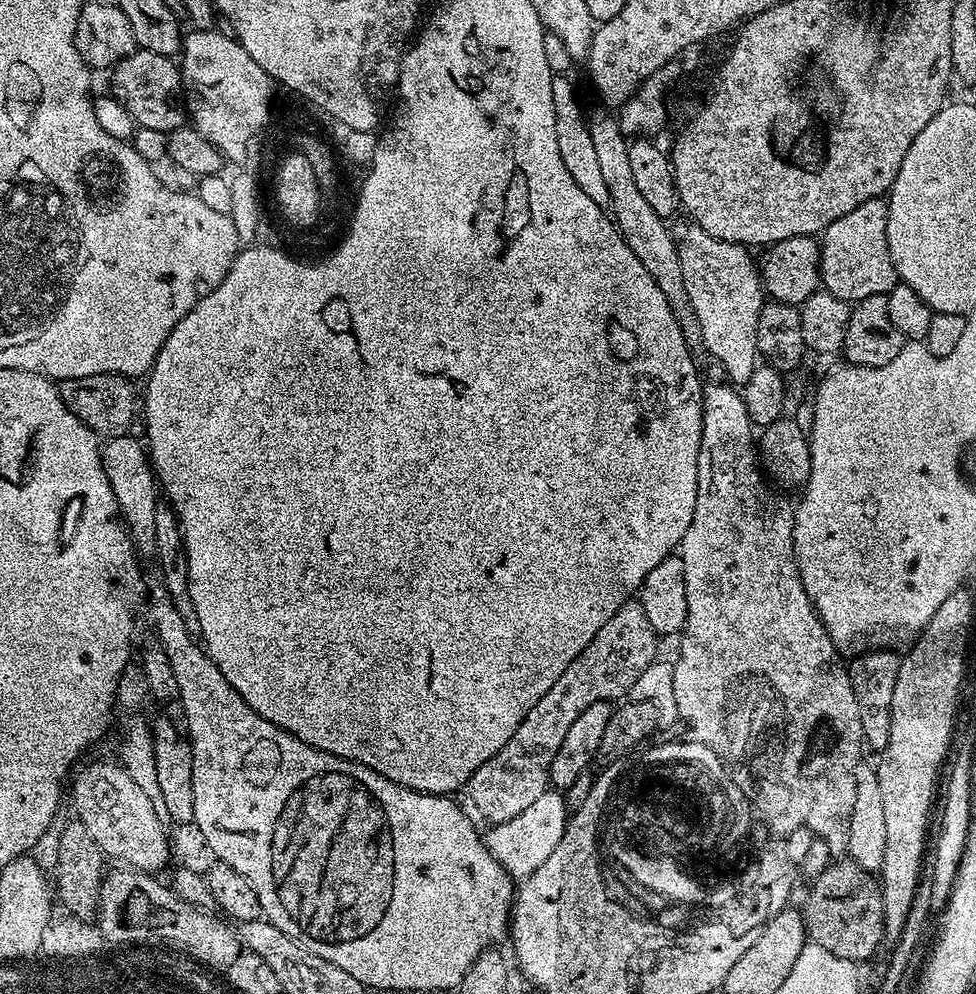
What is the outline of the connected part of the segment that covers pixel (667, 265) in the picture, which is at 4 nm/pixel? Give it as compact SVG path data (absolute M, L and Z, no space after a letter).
M604 114L587 121L590 138L593 139L595 153L598 154L599 169L609 191L610 215L616 221L616 227L624 236L625 242L638 254L638 262L650 270L650 278L658 282L658 290L666 294L666 300L678 322L688 347L693 350L703 349L702 327L687 296L686 285L682 278L682 265L679 261L677 237L667 228L665 217L654 212L653 207L642 198L641 191L634 183L630 167L629 141L620 128L620 121L615 115Z

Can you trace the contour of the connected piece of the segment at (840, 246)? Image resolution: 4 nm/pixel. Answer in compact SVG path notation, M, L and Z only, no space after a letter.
M883 199L862 202L850 214L842 214L819 237L820 283L823 291L849 302L883 296L898 283L896 267L890 258L886 226L888 205Z

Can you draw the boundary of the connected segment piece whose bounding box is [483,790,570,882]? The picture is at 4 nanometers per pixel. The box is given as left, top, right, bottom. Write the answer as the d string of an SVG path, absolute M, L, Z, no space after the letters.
M560 790L543 792L527 810L522 810L518 818L510 818L510 822L493 824L483 833L484 845L494 854L494 858L507 870L513 881L522 882L542 862L546 862L547 856L562 842L562 834L568 825L570 809L565 793Z

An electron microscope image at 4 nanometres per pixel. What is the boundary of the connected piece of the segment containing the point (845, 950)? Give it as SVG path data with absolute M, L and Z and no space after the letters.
M850 858L840 859L844 860L830 865L813 882L808 901L802 904L804 928L809 941L830 950L830 954L863 962L879 950L880 944L885 943L880 882L873 873L859 871Z

